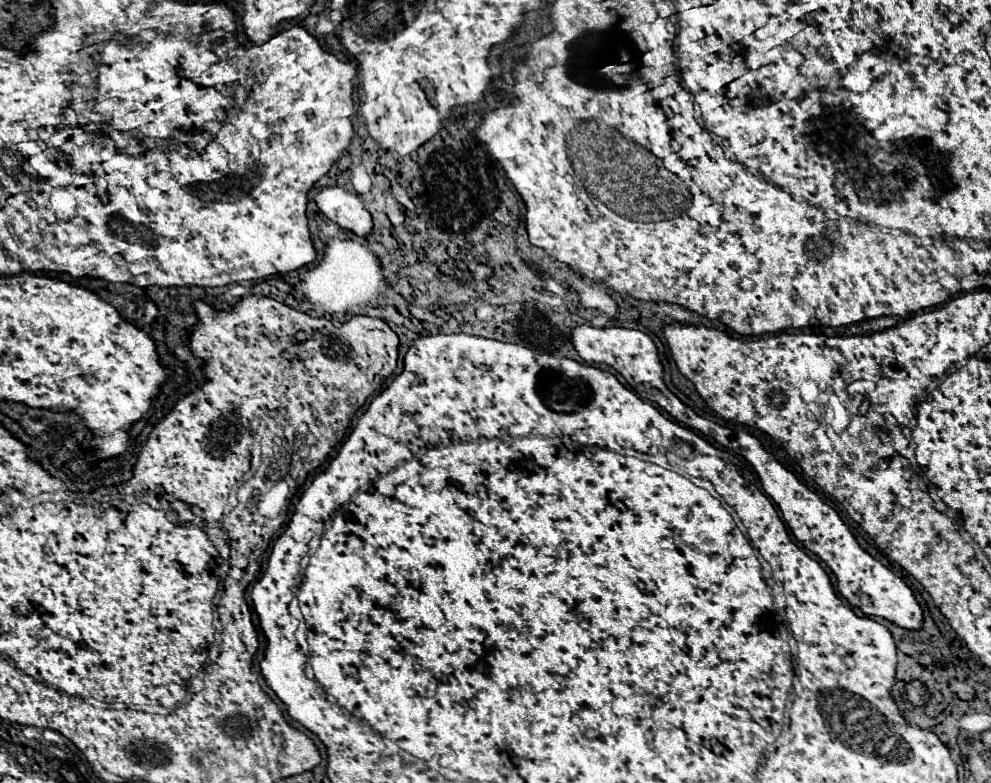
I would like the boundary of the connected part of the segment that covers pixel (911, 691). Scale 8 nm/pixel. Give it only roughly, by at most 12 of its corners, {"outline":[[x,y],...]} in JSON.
{"outline":[[913,681],[907,687],[907,699],[913,705],[925,705],[929,693]]}

